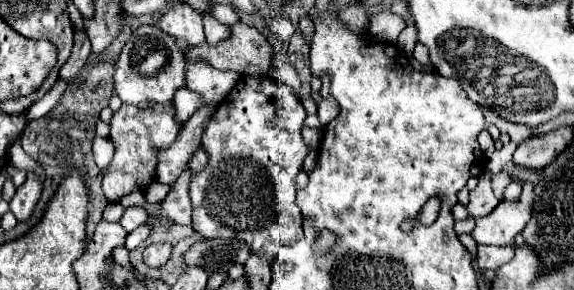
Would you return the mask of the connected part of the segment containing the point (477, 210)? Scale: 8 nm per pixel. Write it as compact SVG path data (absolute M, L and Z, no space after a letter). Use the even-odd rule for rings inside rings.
M490 171L480 173L478 177L478 187L474 191L470 191L470 203L466 205L470 217L478 219L478 217L486 217L488 213L492 213L492 209L496 209L500 201L496 199L494 191L492 191L492 183L490 183Z

